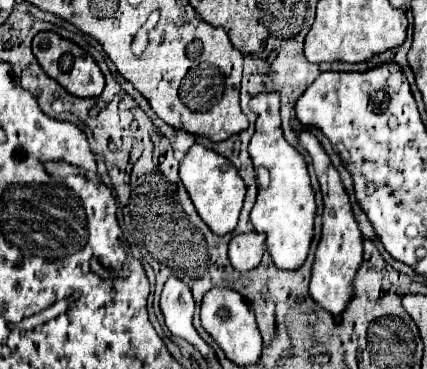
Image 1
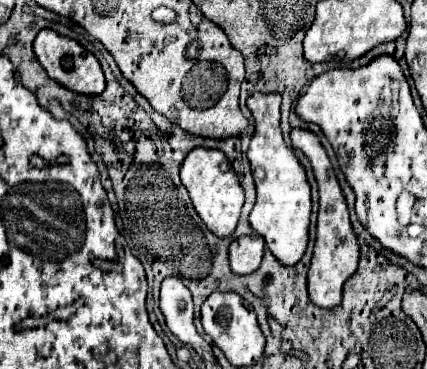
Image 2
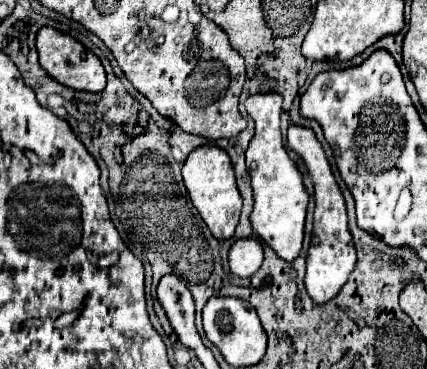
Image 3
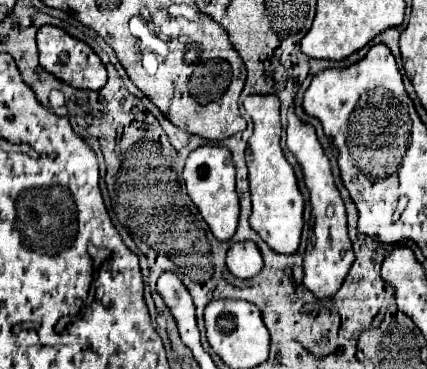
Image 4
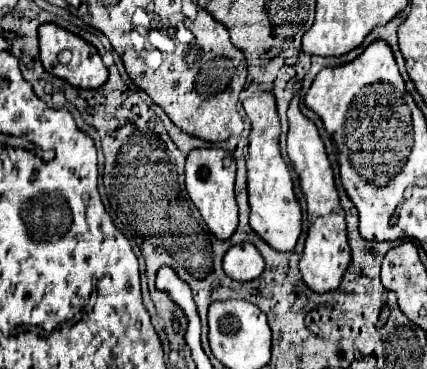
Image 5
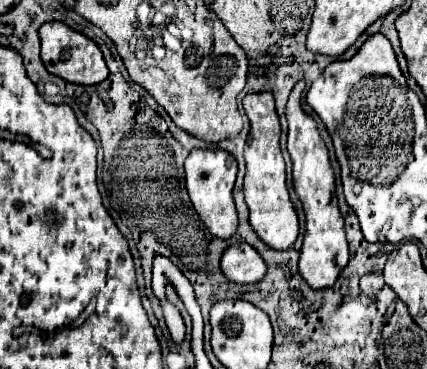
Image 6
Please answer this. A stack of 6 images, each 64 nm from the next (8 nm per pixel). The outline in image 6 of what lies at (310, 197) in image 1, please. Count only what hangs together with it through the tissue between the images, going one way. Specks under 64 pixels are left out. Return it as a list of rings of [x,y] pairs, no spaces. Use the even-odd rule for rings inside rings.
[[[270,92],[246,94],[244,110],[252,124],[248,144],[244,148],[246,176],[244,176],[244,198],[250,210],[250,226],[262,242],[274,250],[292,248],[298,236],[298,216],[290,202],[286,188],[286,164],[280,152],[280,120],[274,108],[274,96]]]

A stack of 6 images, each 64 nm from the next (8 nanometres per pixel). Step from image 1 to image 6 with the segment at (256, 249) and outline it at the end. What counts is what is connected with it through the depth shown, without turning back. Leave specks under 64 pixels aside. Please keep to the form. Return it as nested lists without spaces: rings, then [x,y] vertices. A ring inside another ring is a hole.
[[[250,244],[228,246],[222,254],[220,268],[230,282],[252,284],[266,276],[266,262]]]

